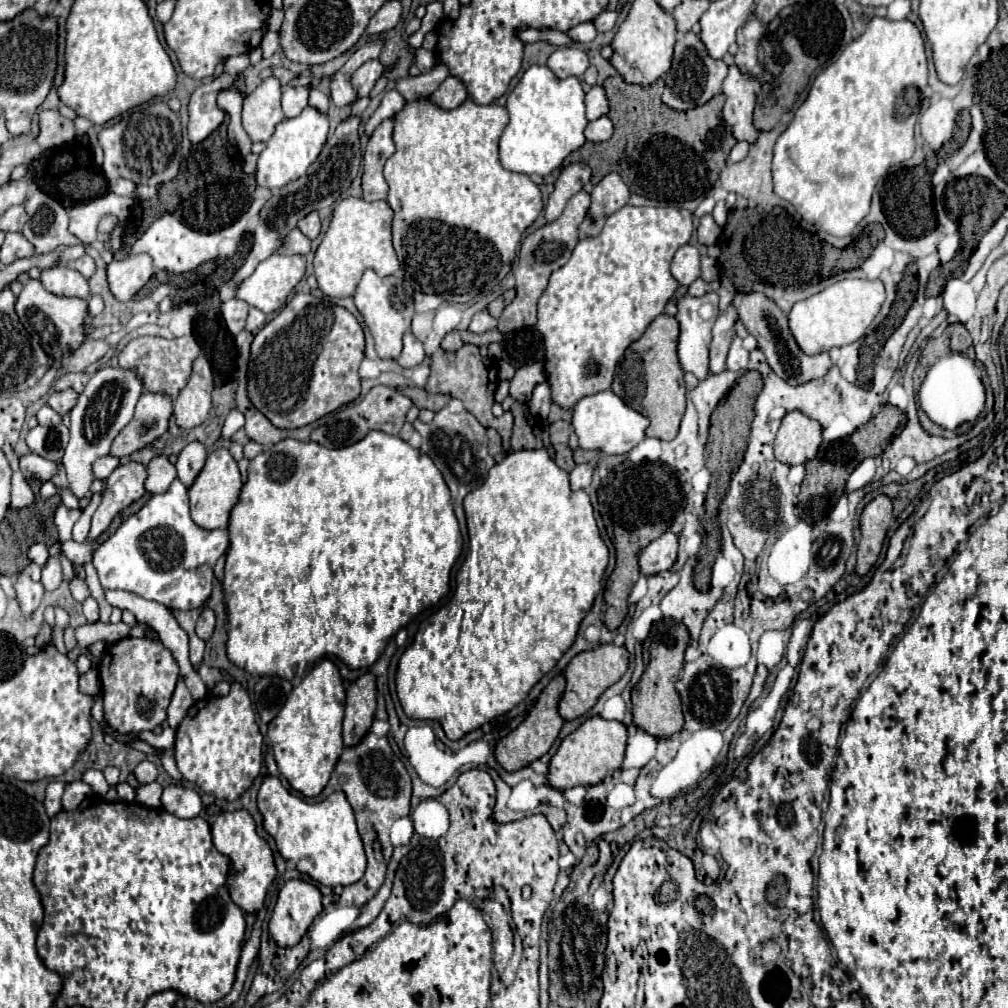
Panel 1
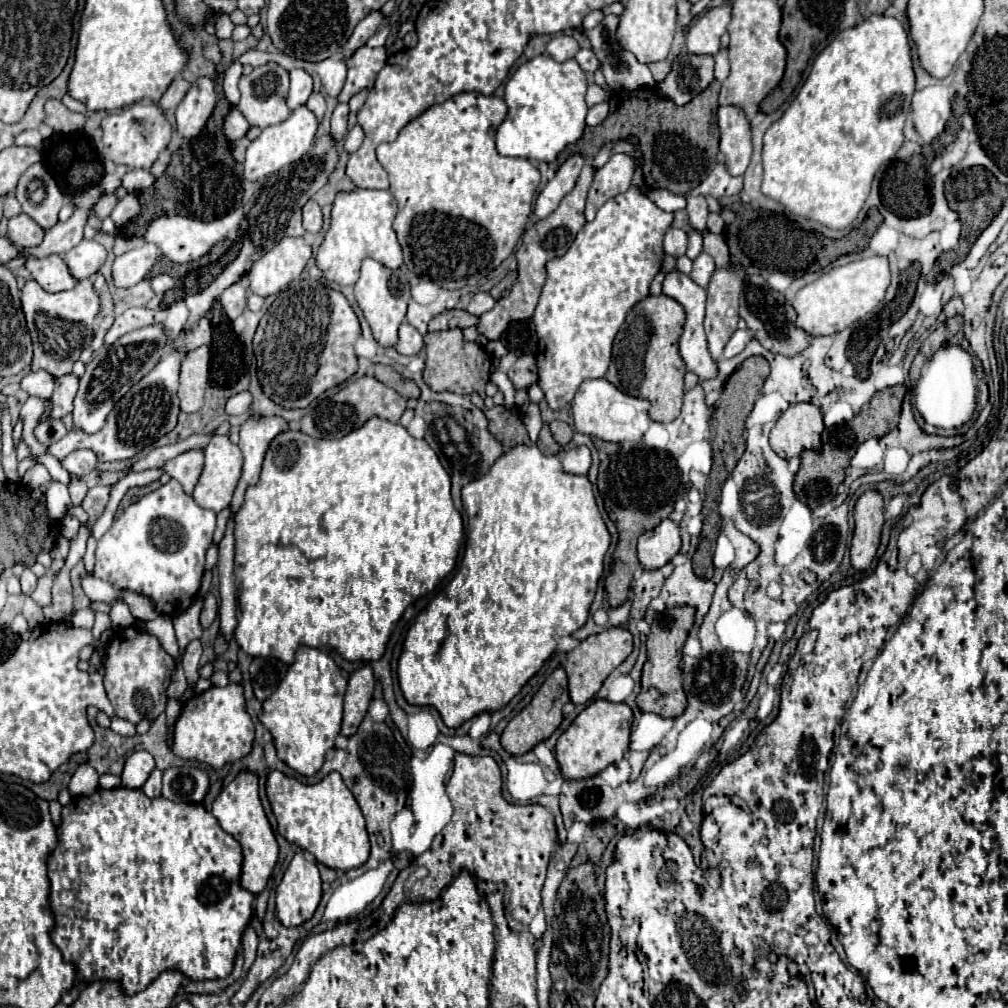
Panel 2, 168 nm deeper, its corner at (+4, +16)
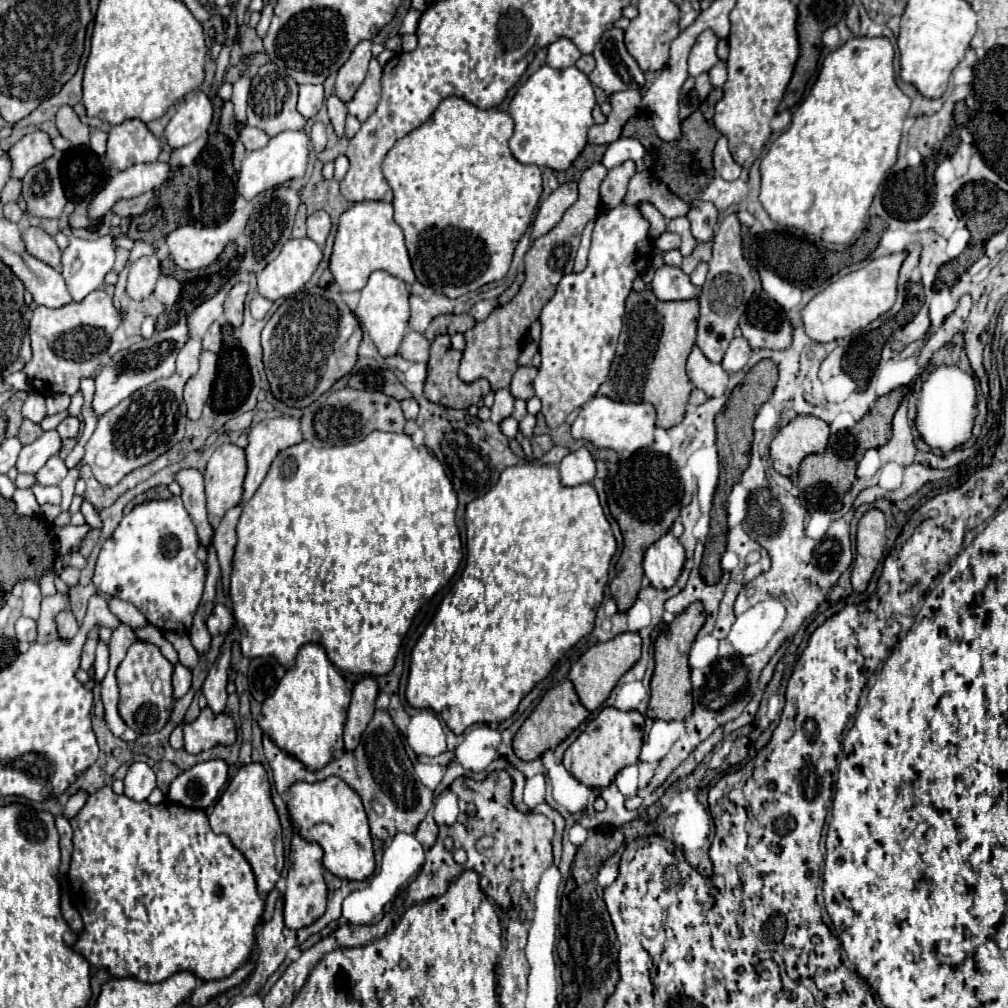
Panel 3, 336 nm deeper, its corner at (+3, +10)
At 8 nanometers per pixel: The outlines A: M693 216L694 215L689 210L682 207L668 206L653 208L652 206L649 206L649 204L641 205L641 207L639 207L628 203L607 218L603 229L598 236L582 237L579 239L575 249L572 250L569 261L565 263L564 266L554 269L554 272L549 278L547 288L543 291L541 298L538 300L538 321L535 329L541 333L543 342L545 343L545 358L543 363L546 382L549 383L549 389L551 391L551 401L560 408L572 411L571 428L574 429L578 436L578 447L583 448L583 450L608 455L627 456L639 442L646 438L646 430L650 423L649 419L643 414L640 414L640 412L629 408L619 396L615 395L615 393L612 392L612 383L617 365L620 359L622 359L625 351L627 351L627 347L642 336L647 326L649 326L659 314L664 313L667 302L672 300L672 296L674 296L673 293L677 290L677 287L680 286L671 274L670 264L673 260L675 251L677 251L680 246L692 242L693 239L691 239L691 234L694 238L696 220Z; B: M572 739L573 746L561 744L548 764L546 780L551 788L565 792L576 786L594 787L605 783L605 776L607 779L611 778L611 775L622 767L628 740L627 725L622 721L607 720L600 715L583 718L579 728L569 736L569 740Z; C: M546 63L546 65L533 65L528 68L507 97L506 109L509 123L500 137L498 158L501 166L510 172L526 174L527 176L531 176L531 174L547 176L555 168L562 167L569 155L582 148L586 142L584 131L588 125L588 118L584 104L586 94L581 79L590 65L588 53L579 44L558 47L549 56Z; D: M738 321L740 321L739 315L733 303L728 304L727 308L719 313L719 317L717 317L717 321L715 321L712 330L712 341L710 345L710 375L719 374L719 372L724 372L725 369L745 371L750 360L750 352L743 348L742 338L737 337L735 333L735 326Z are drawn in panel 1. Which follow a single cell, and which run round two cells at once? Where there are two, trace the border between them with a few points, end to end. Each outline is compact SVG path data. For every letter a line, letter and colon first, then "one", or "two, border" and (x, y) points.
A: two, border (611, 389), (604, 389), (597, 393), (585, 395), (572, 410)
B: one
C: two, border (546, 66), (561, 78), (575, 75), (580, 80)
D: two, border (736, 335), (731, 340), (725, 358), (726, 368)

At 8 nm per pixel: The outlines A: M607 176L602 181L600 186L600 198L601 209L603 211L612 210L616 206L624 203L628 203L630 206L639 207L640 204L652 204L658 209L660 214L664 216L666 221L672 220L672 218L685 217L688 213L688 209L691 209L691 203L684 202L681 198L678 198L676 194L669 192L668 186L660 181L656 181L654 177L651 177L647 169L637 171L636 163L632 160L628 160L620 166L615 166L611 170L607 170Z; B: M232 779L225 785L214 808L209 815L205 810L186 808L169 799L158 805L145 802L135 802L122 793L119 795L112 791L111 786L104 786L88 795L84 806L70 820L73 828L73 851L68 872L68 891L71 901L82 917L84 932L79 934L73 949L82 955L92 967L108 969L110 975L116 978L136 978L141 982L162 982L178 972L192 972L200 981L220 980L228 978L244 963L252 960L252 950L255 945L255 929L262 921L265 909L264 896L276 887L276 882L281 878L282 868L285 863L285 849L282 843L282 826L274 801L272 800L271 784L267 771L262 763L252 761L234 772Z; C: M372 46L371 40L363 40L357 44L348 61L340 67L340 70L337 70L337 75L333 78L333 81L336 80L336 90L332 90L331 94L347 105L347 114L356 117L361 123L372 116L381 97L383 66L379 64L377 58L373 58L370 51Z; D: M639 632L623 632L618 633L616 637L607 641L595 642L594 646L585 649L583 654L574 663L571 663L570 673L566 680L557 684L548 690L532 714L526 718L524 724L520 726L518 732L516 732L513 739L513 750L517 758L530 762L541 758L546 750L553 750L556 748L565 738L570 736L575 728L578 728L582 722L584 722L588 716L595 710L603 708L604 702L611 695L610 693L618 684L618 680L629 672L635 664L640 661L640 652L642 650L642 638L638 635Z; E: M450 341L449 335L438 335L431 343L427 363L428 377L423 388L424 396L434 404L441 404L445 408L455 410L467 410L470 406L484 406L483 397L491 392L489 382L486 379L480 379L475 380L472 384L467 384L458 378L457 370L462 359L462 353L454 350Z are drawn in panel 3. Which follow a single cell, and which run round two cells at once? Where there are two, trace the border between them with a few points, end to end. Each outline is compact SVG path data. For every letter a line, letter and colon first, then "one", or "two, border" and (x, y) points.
A: two, border (637, 172), (630, 178), (623, 200)
B: two, border (209, 817), (211, 829), (215, 833), (223, 833), (247, 861), (257, 891), (263, 896)
C: two, border (372, 56), (368, 62), (363, 81), (347, 104)
D: two, border (566, 678), (573, 685), (579, 701), (591, 712)
E: one

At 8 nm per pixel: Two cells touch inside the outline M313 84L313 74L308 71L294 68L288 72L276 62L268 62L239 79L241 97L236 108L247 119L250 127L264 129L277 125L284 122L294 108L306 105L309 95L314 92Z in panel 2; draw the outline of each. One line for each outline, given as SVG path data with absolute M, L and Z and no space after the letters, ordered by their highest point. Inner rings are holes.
M268 62L254 68L250 74L242 75L238 88L241 93L240 102L236 108L247 119L250 127L267 128L284 122L290 116L286 97L290 85L289 72L276 62Z
M294 68L289 72L290 85L286 97L287 107L290 111L306 105L309 95L313 93L313 74L303 69Z

